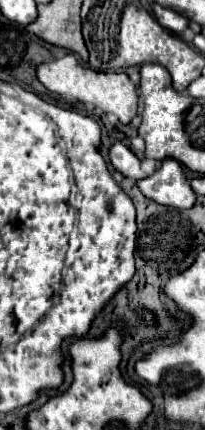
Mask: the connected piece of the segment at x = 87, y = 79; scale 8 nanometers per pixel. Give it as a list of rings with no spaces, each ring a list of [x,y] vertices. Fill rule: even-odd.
[[[68,53],[62,59],[38,65],[36,73],[48,91],[52,91],[56,95],[68,95],[68,97],[84,103],[86,107],[96,107],[96,109],[102,109],[104,113],[114,113],[120,119],[120,123],[130,123],[132,117],[138,113],[136,85],[128,79],[126,73],[90,69],[90,67],[82,65],[74,53]]]

